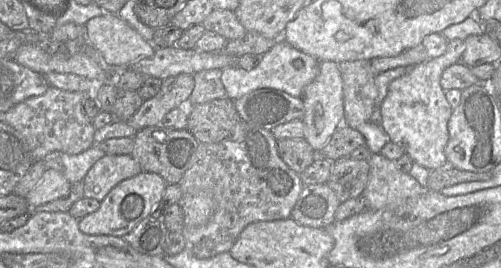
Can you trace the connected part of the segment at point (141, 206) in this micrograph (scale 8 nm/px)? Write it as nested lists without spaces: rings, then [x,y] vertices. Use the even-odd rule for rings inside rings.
[[[144,171],[123,180],[100,201],[97,211],[79,219],[79,229],[88,235],[125,236],[140,221],[150,216],[154,206],[160,202],[166,185],[165,180],[159,175]]]

